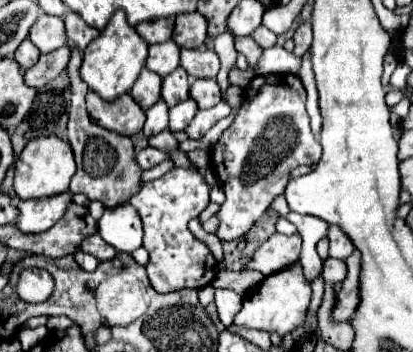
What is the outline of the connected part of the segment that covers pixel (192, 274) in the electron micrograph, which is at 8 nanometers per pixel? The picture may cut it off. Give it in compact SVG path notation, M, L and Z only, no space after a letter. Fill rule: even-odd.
M177 167L167 171L161 179L145 183L141 191L129 199L143 221L143 247L151 255L147 273L155 291L169 293L183 287L201 289L215 279L217 263L211 251L187 229L187 223L209 205L209 191L211 187L199 171Z

